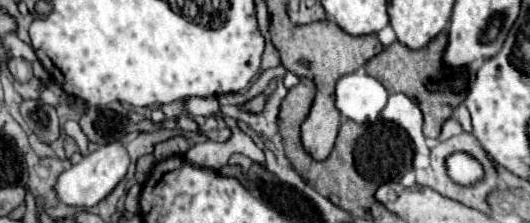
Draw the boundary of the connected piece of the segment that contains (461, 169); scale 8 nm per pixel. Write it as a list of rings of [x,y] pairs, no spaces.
[[[455,151],[445,159],[445,169],[447,175],[453,183],[463,185],[463,187],[473,187],[485,177],[483,165],[469,153],[465,151]]]

